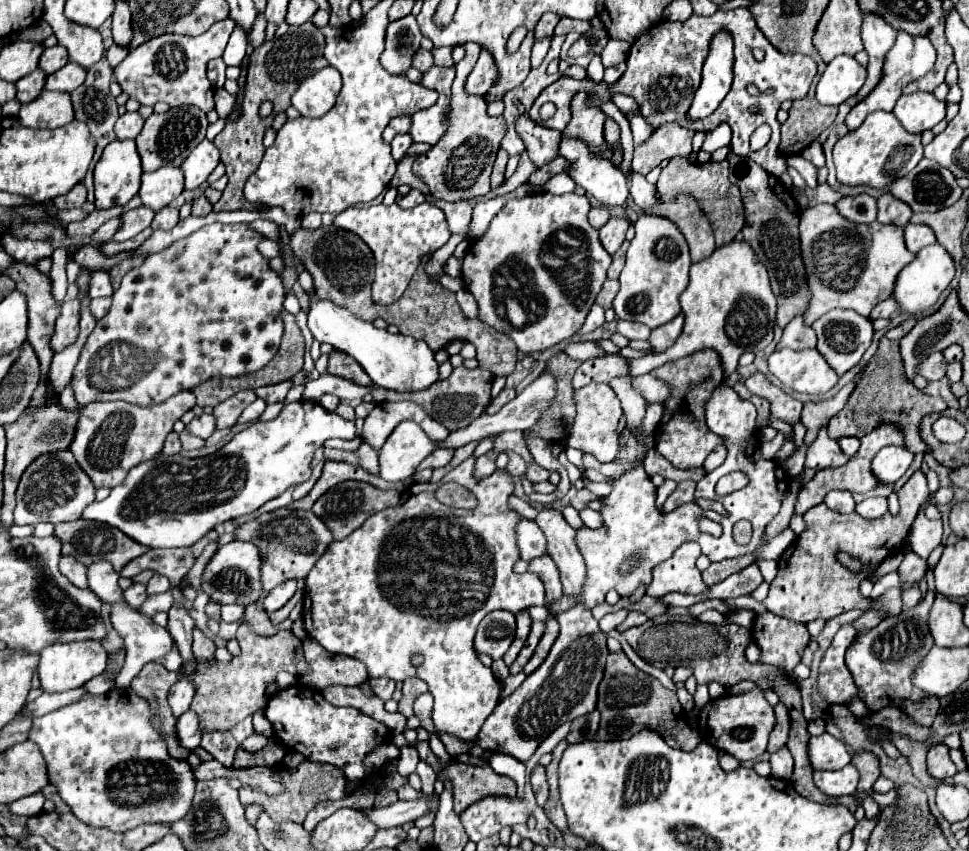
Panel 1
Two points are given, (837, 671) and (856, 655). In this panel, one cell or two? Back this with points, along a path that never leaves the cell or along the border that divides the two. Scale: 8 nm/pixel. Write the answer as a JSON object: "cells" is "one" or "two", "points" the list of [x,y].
{"cells":"two","points":[[859,634],[851,644],[846,645],[845,650],[845,664],[850,670],[855,684],[858,686],[859,698]]}

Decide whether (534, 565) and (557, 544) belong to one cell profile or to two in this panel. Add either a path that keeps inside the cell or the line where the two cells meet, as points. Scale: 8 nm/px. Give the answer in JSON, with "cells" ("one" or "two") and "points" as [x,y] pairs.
{"cells":"two","points":[[547,554],[550,557],[552,557],[553,562],[556,563],[556,565],[558,566],[561,584],[563,587],[563,594]]}

